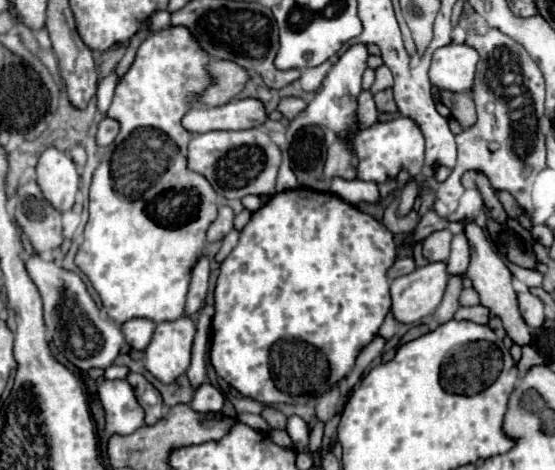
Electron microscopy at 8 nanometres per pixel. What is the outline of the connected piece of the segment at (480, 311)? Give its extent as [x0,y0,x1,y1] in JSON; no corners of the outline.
[455,306,489,324]

